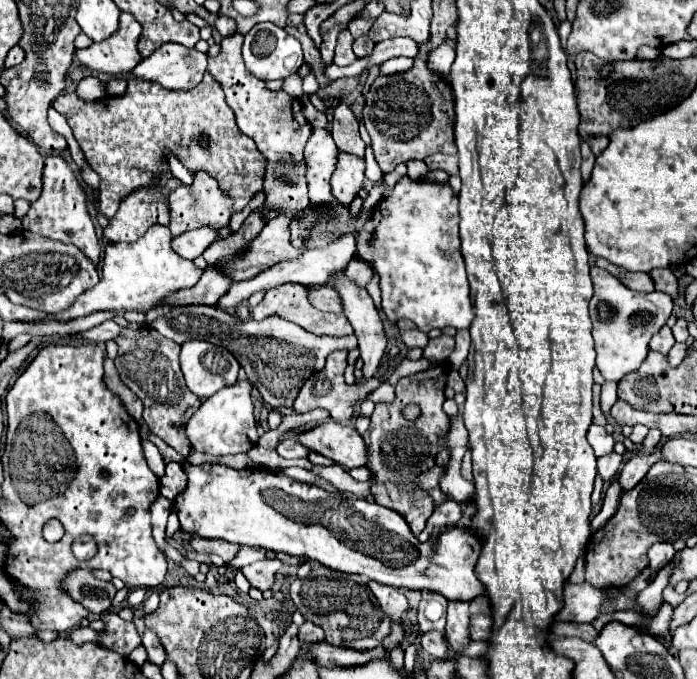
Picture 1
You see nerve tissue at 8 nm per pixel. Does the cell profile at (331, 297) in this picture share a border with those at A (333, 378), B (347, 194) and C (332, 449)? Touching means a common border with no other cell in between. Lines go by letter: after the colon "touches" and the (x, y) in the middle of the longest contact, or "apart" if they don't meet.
A: apart
B: apart
C: apart

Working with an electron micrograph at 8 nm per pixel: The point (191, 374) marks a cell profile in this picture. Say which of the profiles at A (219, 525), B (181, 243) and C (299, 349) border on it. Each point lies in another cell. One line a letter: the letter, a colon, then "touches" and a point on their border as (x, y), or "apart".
A: apart
B: apart
C: touches (217, 345)

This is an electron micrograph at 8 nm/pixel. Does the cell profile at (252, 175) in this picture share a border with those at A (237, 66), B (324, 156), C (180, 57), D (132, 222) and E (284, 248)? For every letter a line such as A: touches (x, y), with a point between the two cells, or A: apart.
A: touches (238, 125)
B: apart
C: touches (165, 86)
D: touches (139, 189)
E: apart

